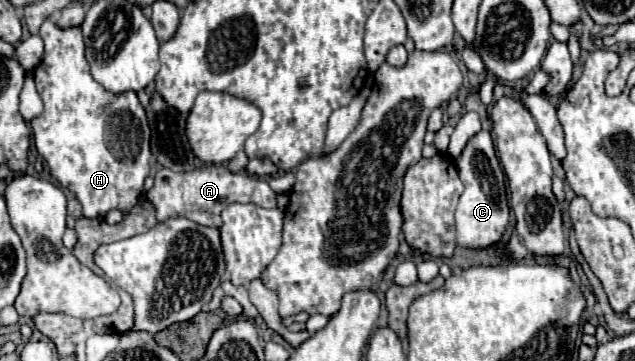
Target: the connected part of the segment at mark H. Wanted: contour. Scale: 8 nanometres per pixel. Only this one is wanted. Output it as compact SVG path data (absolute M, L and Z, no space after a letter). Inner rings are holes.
M50 18L40 26L44 54L34 68L36 90L44 102L44 112L30 120L38 154L48 162L50 174L76 194L86 218L104 218L106 212L120 208L128 212L144 196L144 178L150 172L150 128L146 126L144 108L134 92L112 94L90 76L90 64L84 54L82 30L78 26L60 28Z

